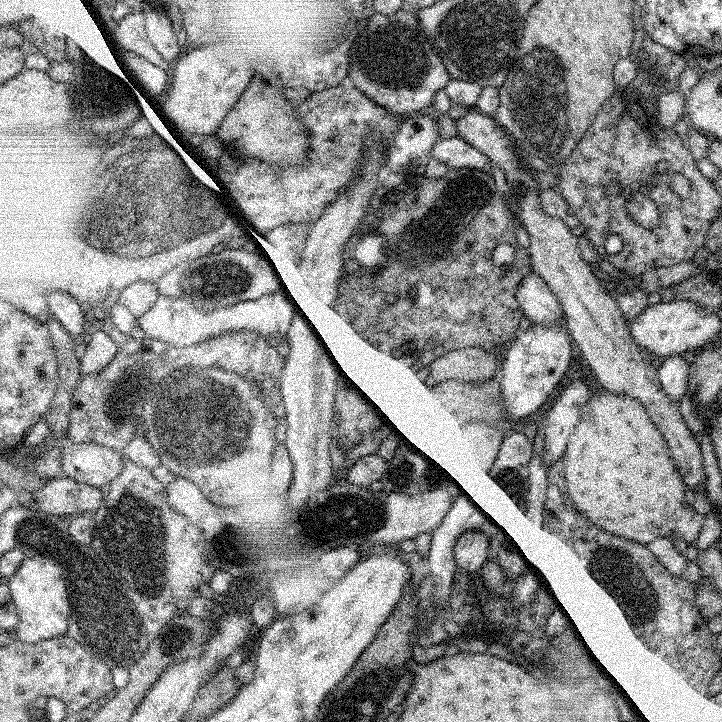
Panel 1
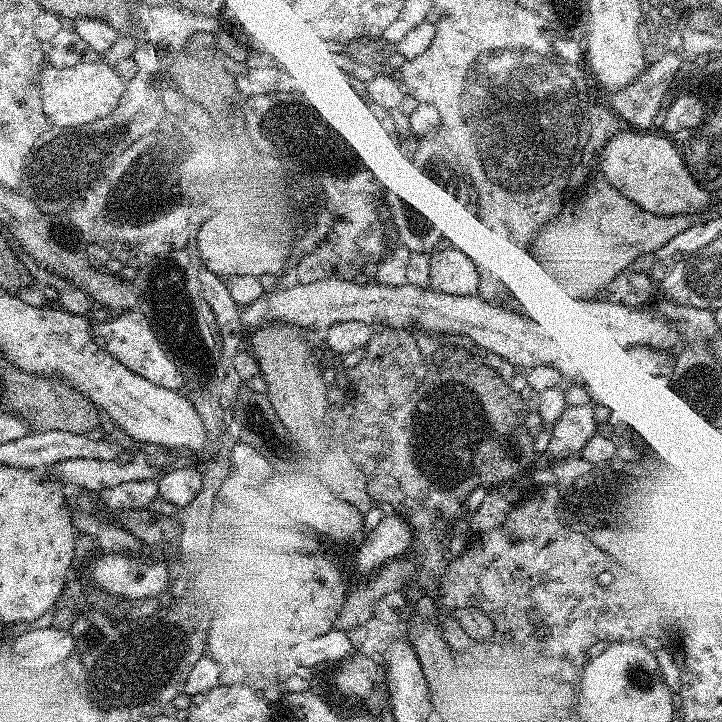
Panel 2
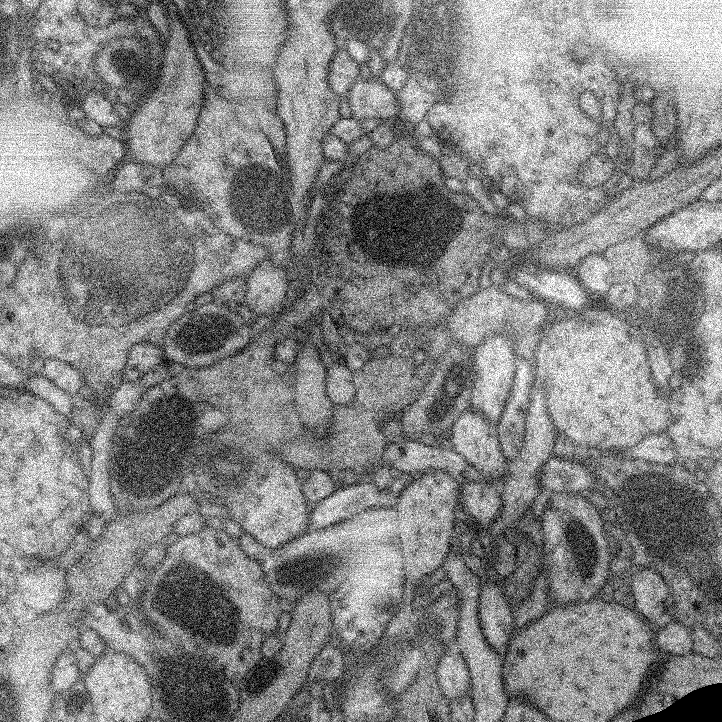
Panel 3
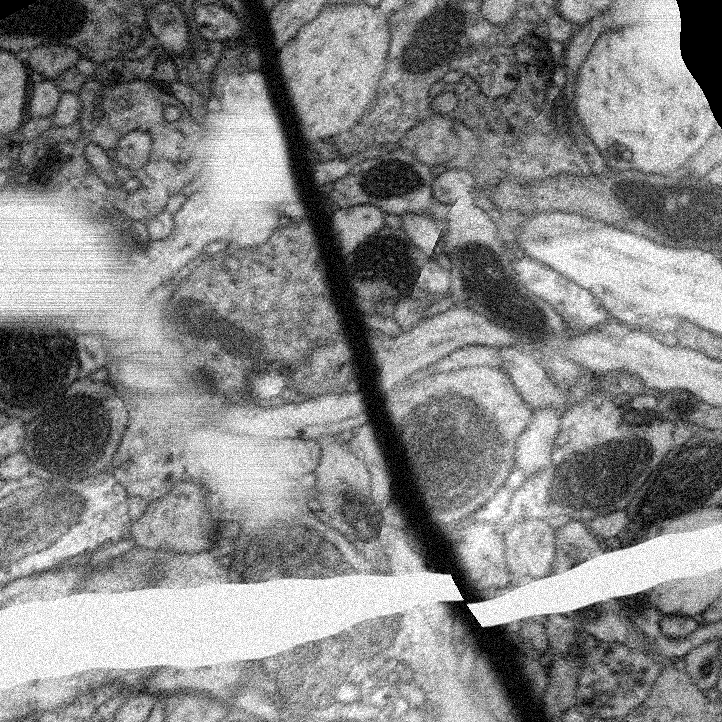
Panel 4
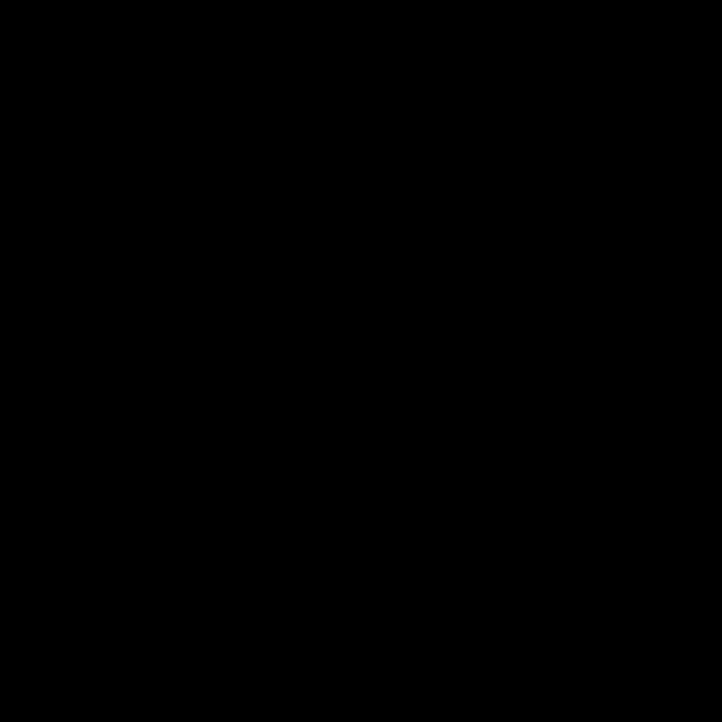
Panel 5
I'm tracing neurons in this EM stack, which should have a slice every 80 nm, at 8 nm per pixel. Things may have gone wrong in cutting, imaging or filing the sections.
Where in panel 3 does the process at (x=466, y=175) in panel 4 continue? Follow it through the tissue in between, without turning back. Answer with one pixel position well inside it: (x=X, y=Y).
(x=482, y=499)

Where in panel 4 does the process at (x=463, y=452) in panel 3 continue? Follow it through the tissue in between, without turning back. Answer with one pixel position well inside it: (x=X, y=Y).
(x=350, y=228)

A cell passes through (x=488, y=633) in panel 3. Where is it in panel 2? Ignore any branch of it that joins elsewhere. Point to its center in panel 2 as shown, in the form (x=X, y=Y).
(x=91, y=475)

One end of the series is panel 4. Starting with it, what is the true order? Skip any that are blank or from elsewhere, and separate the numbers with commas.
4, 1, 2, 3

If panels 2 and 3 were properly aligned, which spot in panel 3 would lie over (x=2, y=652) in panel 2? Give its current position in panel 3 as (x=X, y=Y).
(x=670, y=644)

